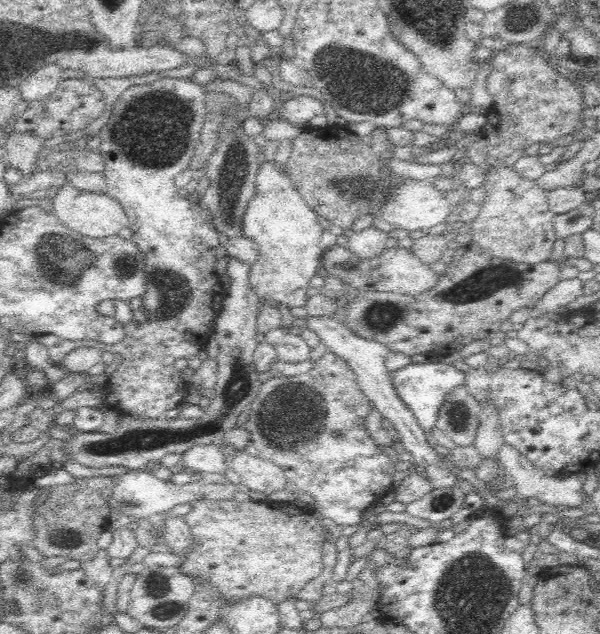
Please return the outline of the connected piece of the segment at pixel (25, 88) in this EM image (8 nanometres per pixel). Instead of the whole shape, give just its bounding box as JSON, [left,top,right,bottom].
[19,64,63,104]

